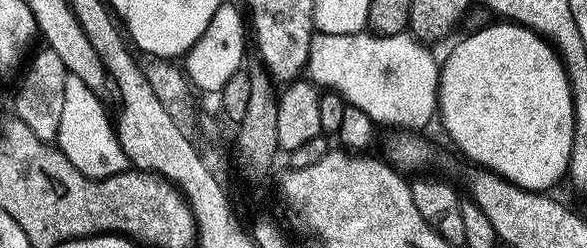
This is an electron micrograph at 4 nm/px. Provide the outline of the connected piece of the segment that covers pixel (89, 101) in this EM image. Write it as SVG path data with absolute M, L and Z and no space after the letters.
M68 77L65 84L65 112L61 112L61 128L57 145L64 156L90 178L111 178L114 174L123 174L129 169L125 152L119 143L113 118L107 115L103 107L104 99L85 86L85 81Z

